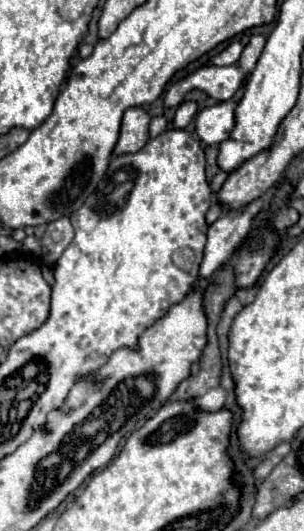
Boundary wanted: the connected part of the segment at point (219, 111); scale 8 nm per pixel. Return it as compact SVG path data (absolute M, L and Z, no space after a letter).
M245 83L239 88L231 101L223 101L219 105L205 107L195 115L195 131L205 145L219 145L221 141L225 141L229 137L233 123L235 123L233 111L235 111L235 105L239 103L244 94Z

